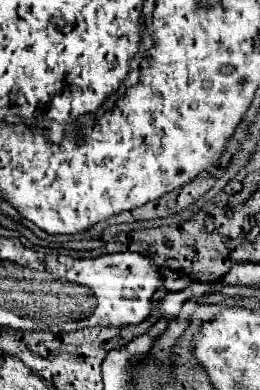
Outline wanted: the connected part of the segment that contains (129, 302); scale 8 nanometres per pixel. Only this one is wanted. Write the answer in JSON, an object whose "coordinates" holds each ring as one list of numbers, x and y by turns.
{"coordinates":[[113,253,97,259,75,259,75,267,69,269,69,279,89,287,95,297,95,309,89,317,75,321,75,329,81,327,125,327,143,323,153,311,153,293,161,287,161,267,153,259,141,253]]}

